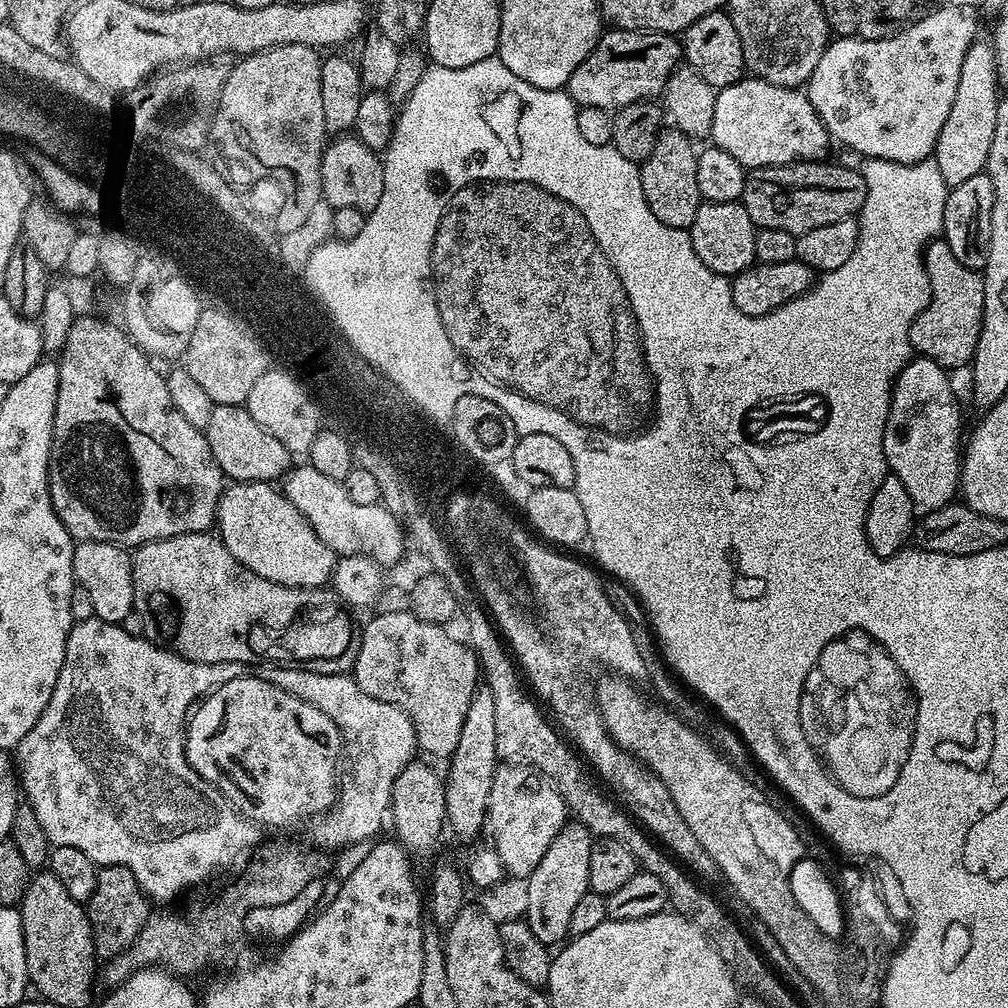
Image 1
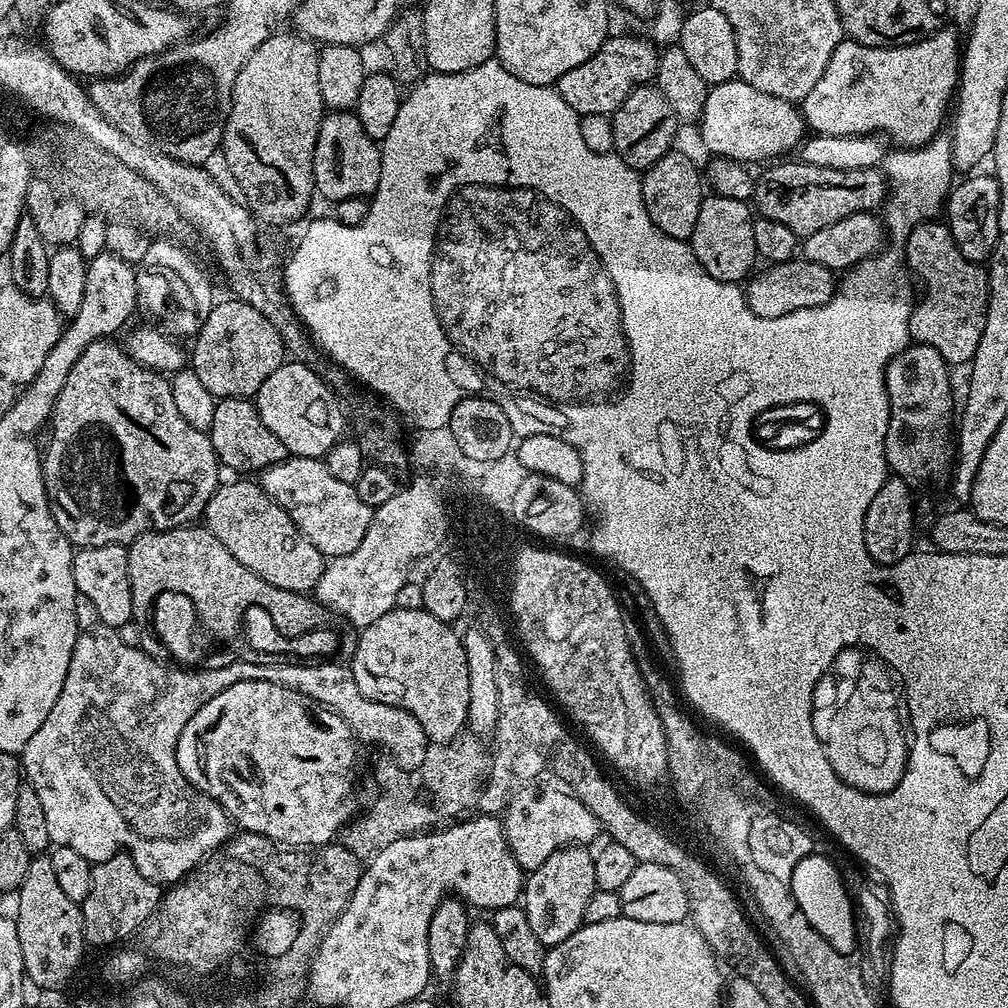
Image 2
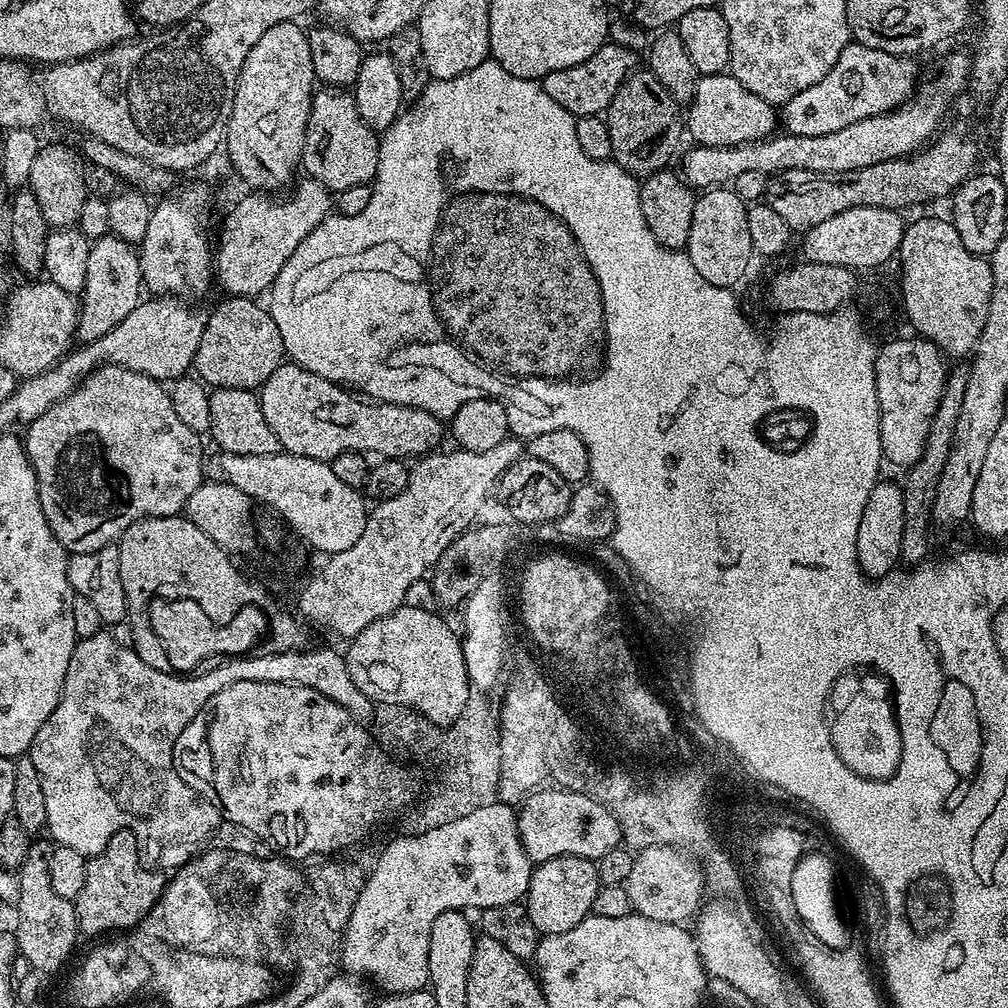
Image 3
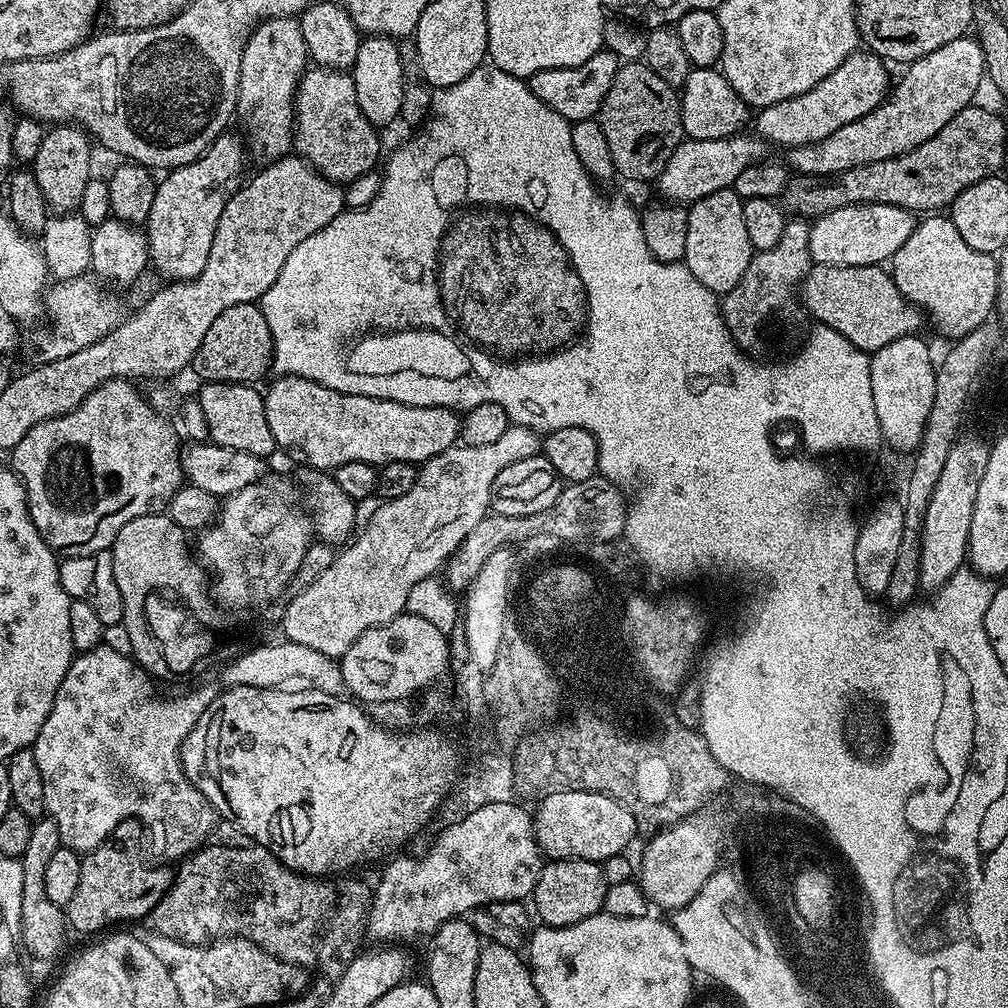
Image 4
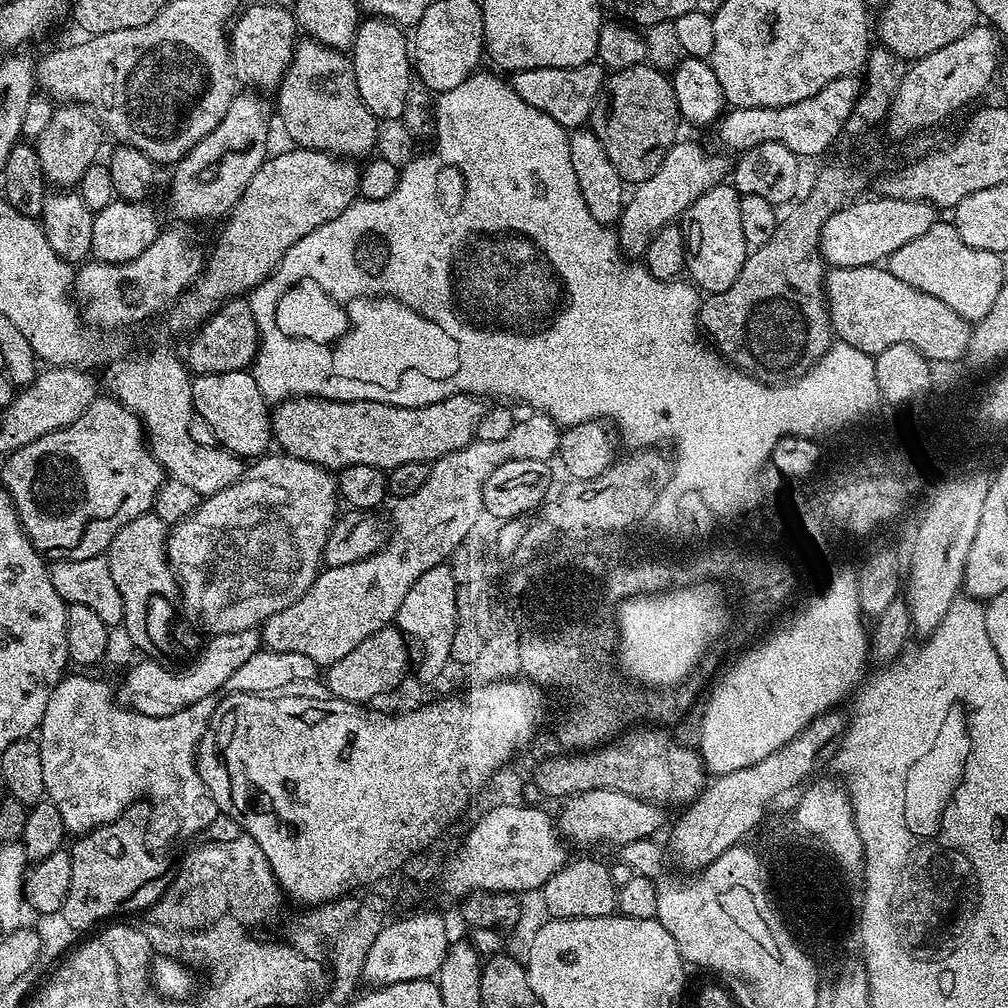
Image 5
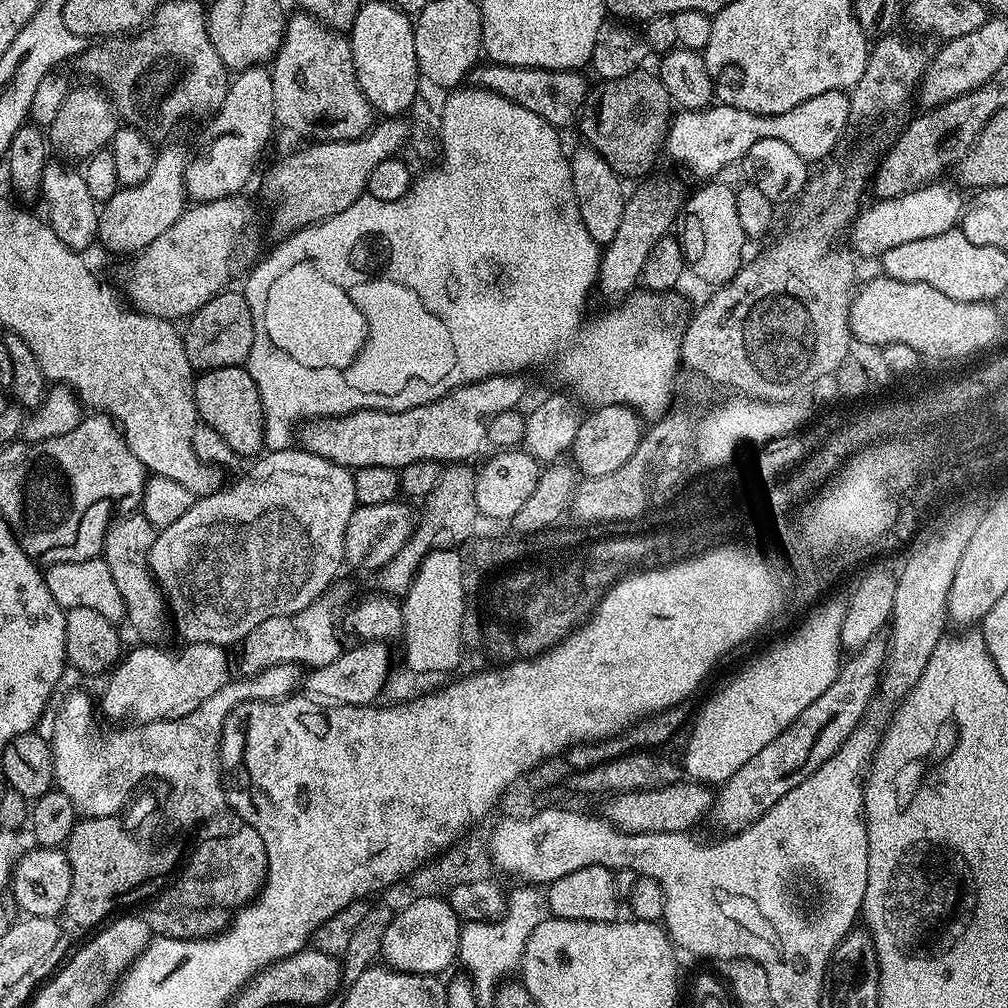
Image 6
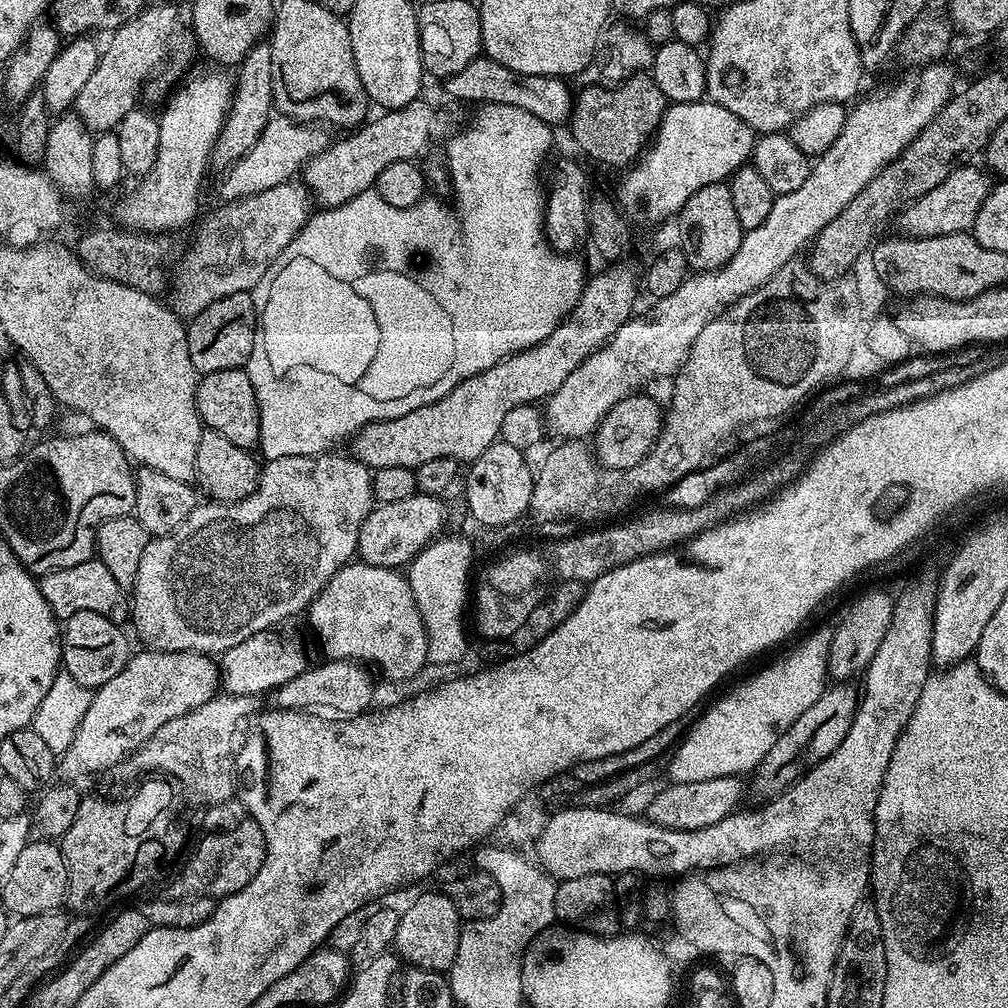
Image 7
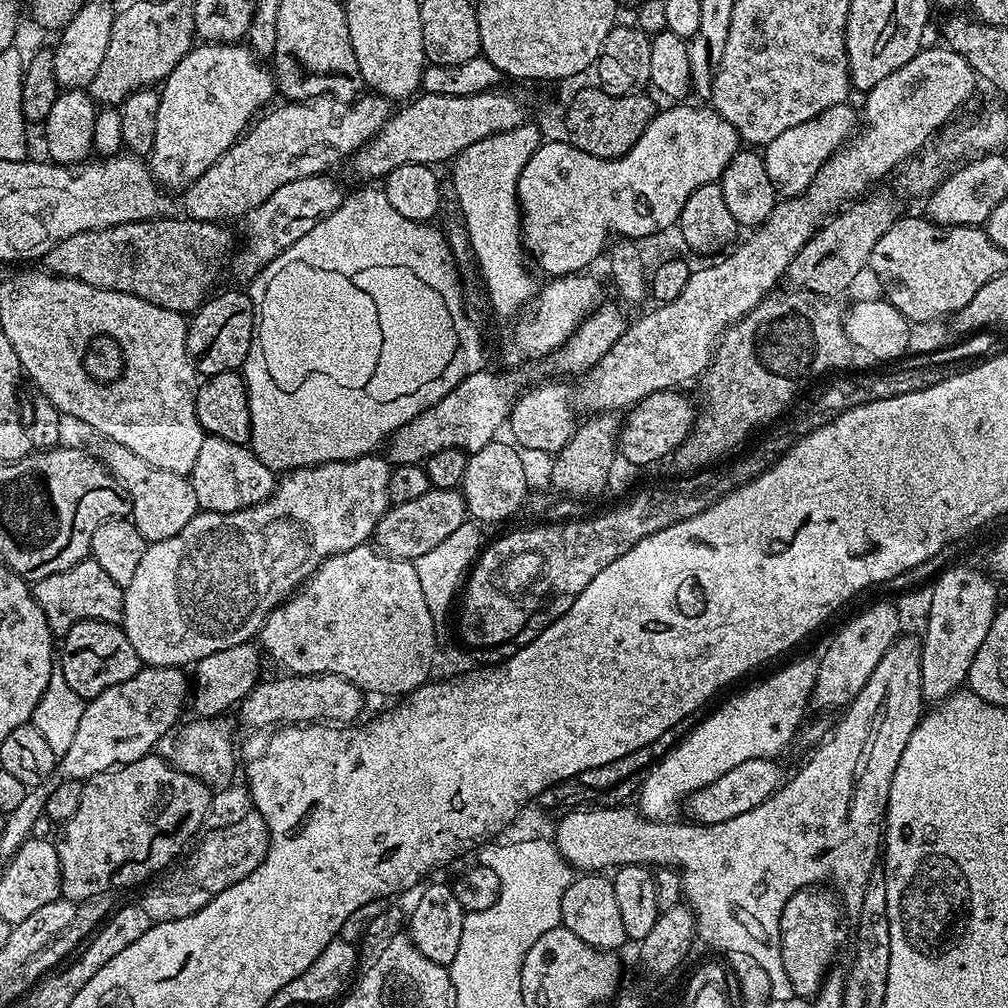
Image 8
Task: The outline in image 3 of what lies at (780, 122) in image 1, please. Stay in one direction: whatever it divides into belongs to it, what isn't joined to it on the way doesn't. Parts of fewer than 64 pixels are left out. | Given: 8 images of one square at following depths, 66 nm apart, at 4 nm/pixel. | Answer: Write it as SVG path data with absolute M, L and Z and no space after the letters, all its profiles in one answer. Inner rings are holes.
M719 72L713 76L700 76L696 81L696 93L691 104L686 108L686 132L689 137L693 136L697 145L705 148L726 148L749 144L755 140L764 140L767 136L773 135L778 128L777 109L758 94L750 94L742 82L738 82L730 74Z

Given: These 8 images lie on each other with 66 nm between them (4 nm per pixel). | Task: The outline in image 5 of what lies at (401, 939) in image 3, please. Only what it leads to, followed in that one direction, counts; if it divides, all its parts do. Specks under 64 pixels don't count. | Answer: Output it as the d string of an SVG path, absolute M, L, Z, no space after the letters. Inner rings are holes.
M542 807L540 811L524 811L516 808L499 808L476 828L468 839L464 851L454 861L451 885L455 892L467 891L469 888L508 888L511 892L525 894L543 889L544 883L566 862L564 856L565 841L549 813Z

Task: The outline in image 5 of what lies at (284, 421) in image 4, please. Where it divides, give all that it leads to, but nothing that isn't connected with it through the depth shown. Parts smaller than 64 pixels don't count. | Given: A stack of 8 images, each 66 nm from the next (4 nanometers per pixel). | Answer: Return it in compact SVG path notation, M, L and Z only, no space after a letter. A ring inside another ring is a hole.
M292 396L281 400L272 412L272 435L280 444L281 453L314 462L329 470L339 470L346 466L374 466L385 470L402 466L402 462L422 462L428 464L440 460L454 450L462 450L471 444L478 422L484 416L486 404L478 396L451 396L430 406L394 406L373 400L324 400L320 396Z

